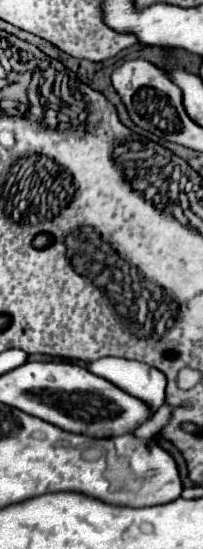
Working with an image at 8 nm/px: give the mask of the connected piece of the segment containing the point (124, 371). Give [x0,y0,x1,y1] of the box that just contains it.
[88,357,166,415]

